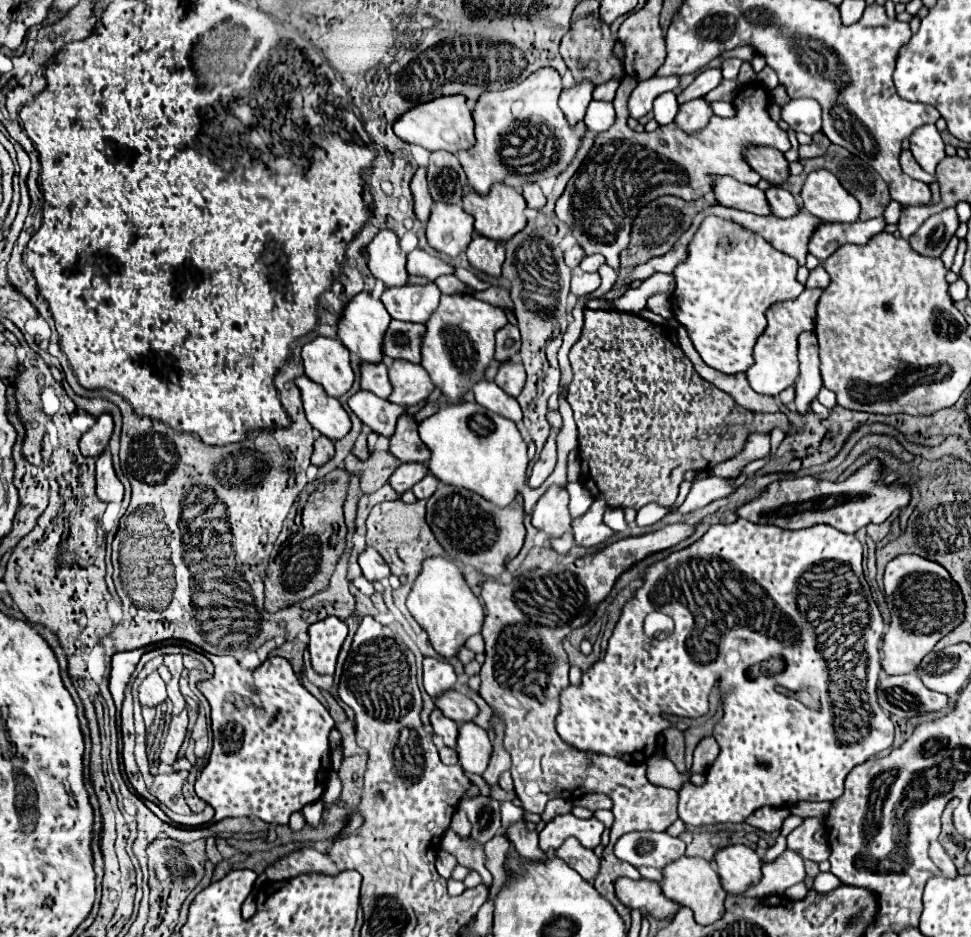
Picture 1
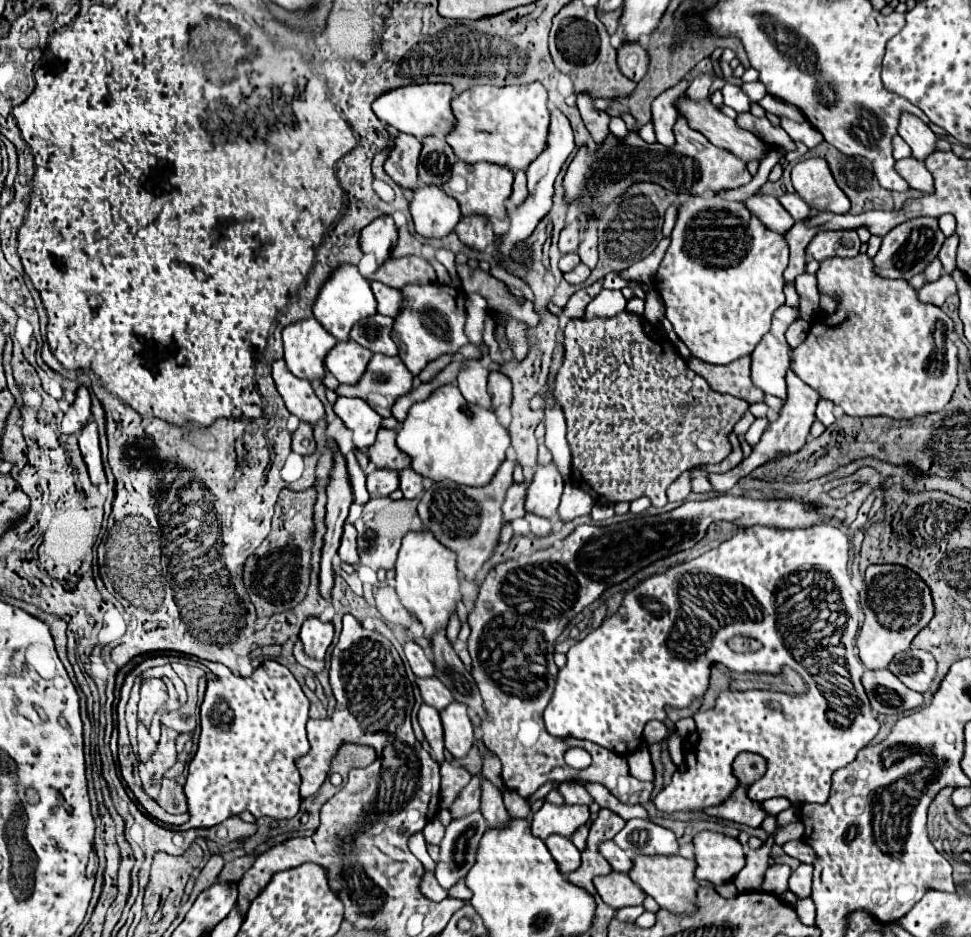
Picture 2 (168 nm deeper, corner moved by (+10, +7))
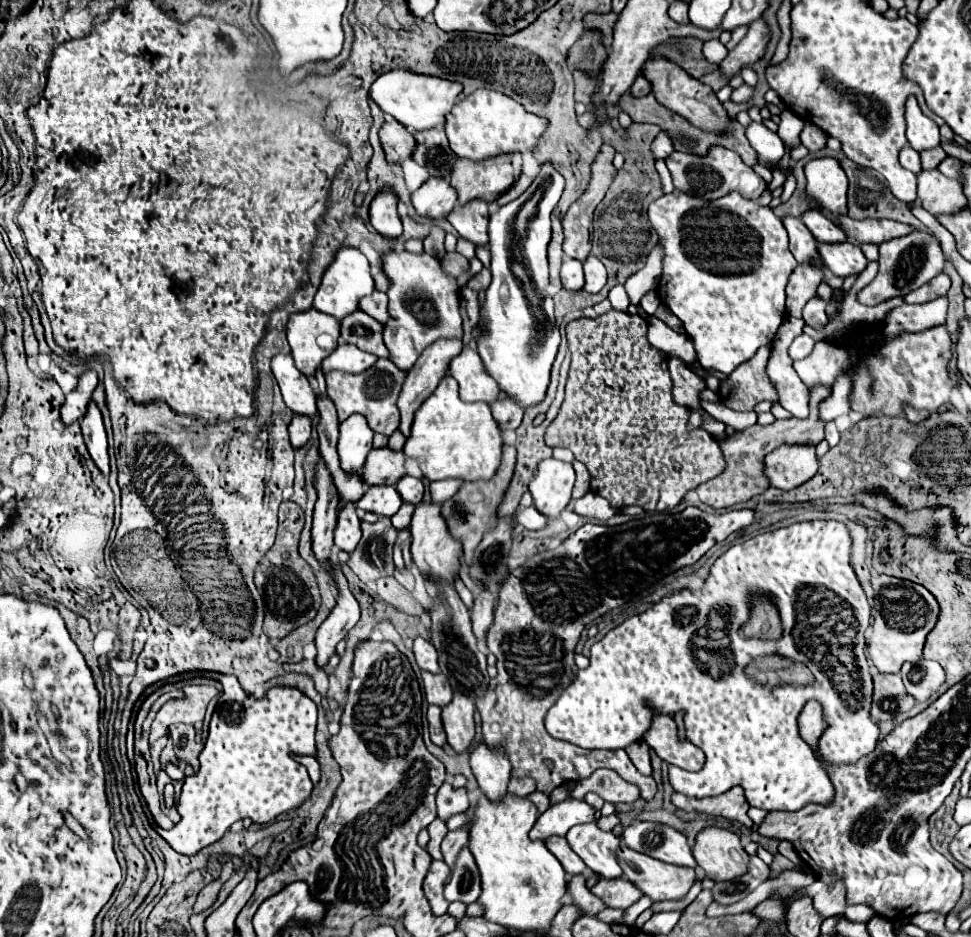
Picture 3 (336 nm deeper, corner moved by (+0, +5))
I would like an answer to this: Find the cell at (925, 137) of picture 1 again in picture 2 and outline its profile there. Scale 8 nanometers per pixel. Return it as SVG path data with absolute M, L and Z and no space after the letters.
M902 113L900 117L900 127L898 127L898 135L910 145L912 149L912 157L916 157L918 161L924 161L930 153L936 151L936 141L938 137L932 133L932 129L918 119L916 115L910 113Z

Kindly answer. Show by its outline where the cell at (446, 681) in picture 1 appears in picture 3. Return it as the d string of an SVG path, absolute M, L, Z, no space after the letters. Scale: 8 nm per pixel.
M416 639L414 641L414 655L416 655L416 663L420 669L426 669L430 673L438 673L438 659L436 659L436 649L432 647L430 641L426 639Z

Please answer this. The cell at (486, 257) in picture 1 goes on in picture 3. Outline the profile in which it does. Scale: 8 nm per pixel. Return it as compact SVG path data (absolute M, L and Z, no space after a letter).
M472 199L466 205L456 205L452 215L446 217L450 225L474 245L488 243L488 203L484 199Z

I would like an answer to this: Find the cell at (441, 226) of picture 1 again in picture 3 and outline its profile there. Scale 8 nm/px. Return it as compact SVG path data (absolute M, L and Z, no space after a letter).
M430 177L418 191L412 193L412 205L422 217L446 217L456 207L456 191L446 179Z

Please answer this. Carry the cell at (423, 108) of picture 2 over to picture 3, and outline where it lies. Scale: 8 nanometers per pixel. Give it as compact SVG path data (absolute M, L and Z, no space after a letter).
M394 69L390 73L380 75L374 85L370 87L370 97L376 105L400 121L410 133L424 131L432 127L442 127L446 113L450 113L456 97L462 93L462 85L456 81L446 81L432 75L412 73L408 69Z

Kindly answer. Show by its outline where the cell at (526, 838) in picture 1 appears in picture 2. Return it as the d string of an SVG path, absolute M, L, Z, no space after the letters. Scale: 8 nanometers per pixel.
M484 779L482 783L482 805L480 811L488 823L490 829L502 829L510 823L510 813L502 803L502 791L498 787L494 787L490 781Z

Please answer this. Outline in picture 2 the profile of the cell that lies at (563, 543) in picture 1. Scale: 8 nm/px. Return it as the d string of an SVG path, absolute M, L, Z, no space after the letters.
M526 513L526 521L530 523L530 529L534 531L534 535L538 535L538 537L548 537L552 533L552 523L548 519Z

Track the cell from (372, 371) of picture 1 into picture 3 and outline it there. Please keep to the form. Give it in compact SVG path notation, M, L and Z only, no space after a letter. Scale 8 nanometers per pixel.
M340 343L336 347L336 351L322 361L322 369L324 371L340 369L340 371L346 371L346 373L360 373L360 371L372 367L376 363L376 359L378 359L376 355L364 353L350 343Z

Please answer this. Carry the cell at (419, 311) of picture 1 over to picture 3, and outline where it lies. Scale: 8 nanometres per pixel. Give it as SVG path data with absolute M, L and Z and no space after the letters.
M374 291L372 295L360 299L360 311L364 311L366 315L374 317L380 323L388 321L388 297L386 293Z

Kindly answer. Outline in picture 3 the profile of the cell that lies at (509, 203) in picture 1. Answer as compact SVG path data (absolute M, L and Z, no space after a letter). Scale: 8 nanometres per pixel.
M520 153L500 155L500 159L486 159L484 163L456 159L450 183L458 193L460 205L472 199L496 201L498 195L502 195L516 183L516 179L520 177L520 167L522 167Z

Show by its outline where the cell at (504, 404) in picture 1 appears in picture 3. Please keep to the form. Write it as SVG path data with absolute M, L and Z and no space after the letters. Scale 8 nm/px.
M464 347L462 353L452 359L450 375L458 381L460 399L466 403L472 401L492 403L500 395L496 381L484 371L478 353L468 347Z

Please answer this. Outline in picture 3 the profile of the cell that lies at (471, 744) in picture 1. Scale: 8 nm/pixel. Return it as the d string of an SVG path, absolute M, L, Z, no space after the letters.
M454 693L454 699L442 709L442 725L448 745L462 753L472 745L474 739L474 703L472 699Z

